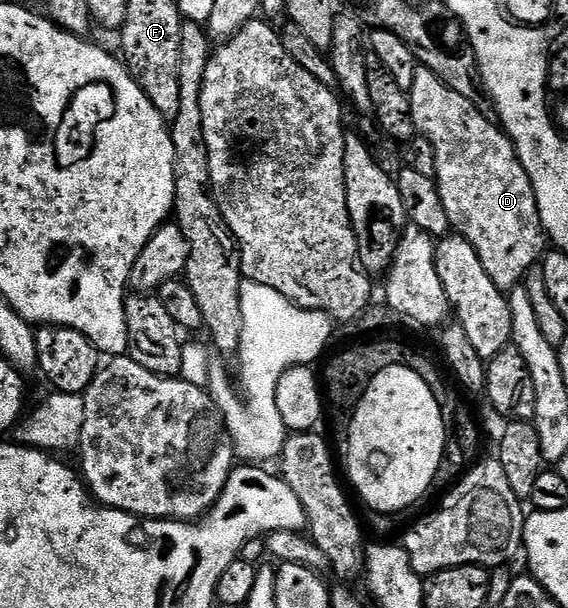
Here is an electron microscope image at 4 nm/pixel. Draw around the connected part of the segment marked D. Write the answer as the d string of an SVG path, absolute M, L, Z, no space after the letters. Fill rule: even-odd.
M419 68L409 96L411 117L416 130L431 141L436 151L439 194L445 203L445 211L449 211L452 226L475 248L481 265L499 289L514 291L520 288L529 270L540 264L548 248L549 238L546 229L543 228L533 183L519 161L514 143L494 120L491 122L487 118L488 114L484 110L469 103L465 95L457 95L457 91L450 89L433 71Z

